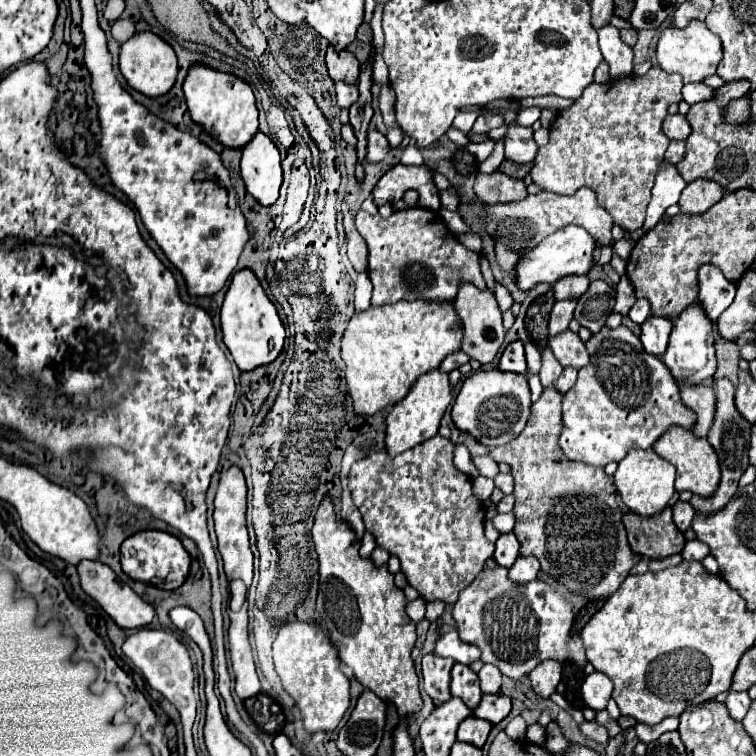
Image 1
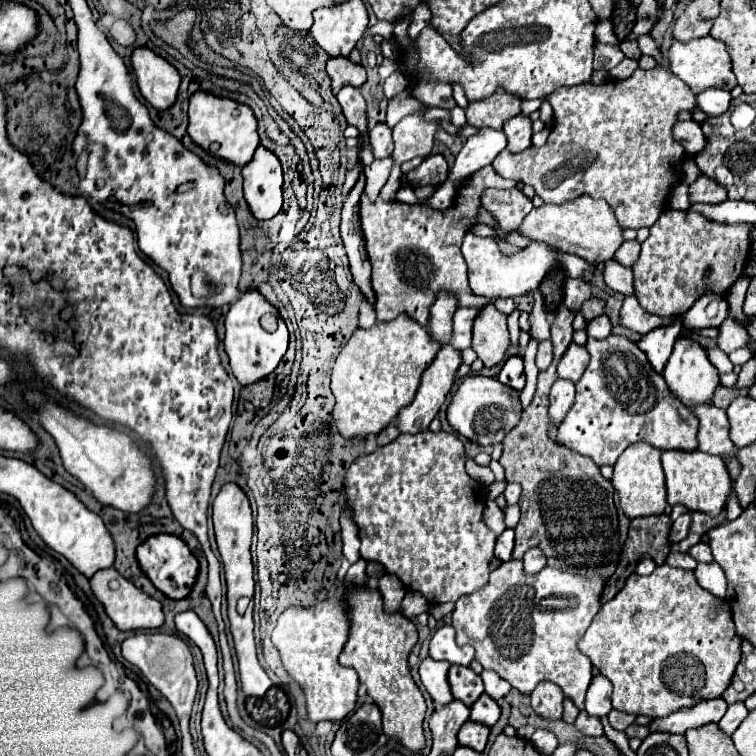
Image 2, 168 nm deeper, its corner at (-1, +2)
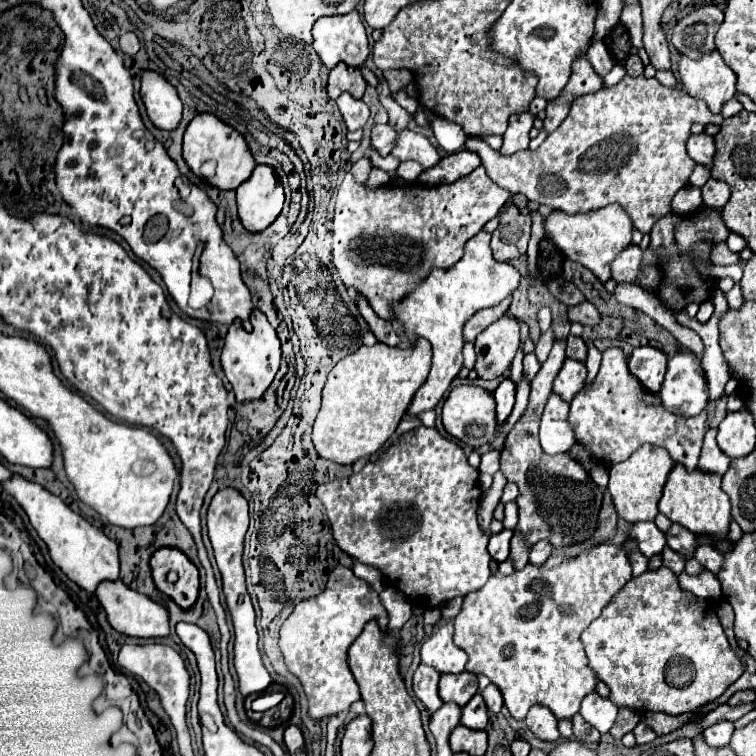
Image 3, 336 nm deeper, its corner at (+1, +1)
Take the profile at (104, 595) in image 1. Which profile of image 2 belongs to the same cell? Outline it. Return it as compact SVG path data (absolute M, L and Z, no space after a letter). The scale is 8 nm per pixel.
M114 568L96 572L90 580L90 586L92 586L94 596L104 604L104 610L110 616L110 620L120 630L156 630L164 624L164 612L162 612L160 602L154 600L152 596L144 594L142 590L138 590L132 582L124 580Z

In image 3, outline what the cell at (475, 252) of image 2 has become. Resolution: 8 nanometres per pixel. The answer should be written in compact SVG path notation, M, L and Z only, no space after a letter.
M480 231L464 247L464 257L450 269L432 269L422 285L418 285L396 309L398 321L404 325L408 339L426 337L432 343L432 369L426 383L414 395L408 415L418 417L438 405L452 379L462 369L462 325L476 311L498 305L510 297L520 285L520 271L508 261L496 261L490 251L491 234Z

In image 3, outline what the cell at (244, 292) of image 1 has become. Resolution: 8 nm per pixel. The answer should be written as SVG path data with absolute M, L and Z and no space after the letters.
M252 309L250 323L254 329L248 333L248 331L244 331L242 321L234 321L228 329L226 343L222 349L222 357L224 357L222 369L228 377L228 381L232 383L232 389L236 393L236 401L240 401L240 403L262 397L262 393L268 389L268 385L272 383L274 375L280 369L280 355L282 355L280 339L260 309Z

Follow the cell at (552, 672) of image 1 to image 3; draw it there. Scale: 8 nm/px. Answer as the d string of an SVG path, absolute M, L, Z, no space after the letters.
M532 705L524 723L536 733L536 737L544 741L556 741L560 737L556 717L552 717L552 711L544 709L544 705Z

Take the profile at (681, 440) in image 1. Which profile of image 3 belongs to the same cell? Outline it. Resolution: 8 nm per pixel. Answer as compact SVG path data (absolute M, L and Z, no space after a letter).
M676 463L668 475L658 509L670 521L684 525L692 533L710 535L710 537L726 537L730 519L732 519L730 517L730 499L722 491L722 475L706 473L702 469L686 471L680 463Z

